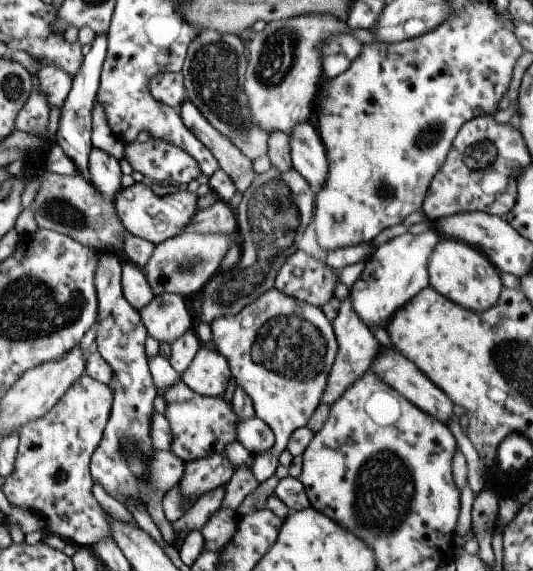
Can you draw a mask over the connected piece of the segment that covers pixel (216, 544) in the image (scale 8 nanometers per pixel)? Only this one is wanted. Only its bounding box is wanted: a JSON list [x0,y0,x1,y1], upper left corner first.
[199,508,236,552]

